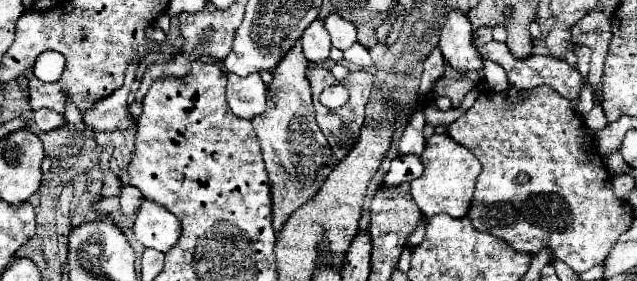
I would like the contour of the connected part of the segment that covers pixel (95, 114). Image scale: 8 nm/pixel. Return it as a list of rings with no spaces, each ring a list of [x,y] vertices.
[[[138,61],[130,63],[126,71],[124,85],[112,95],[100,99],[92,109],[84,111],[84,123],[96,131],[116,131],[116,129],[136,129],[136,119],[128,111],[128,91],[136,79]]]

